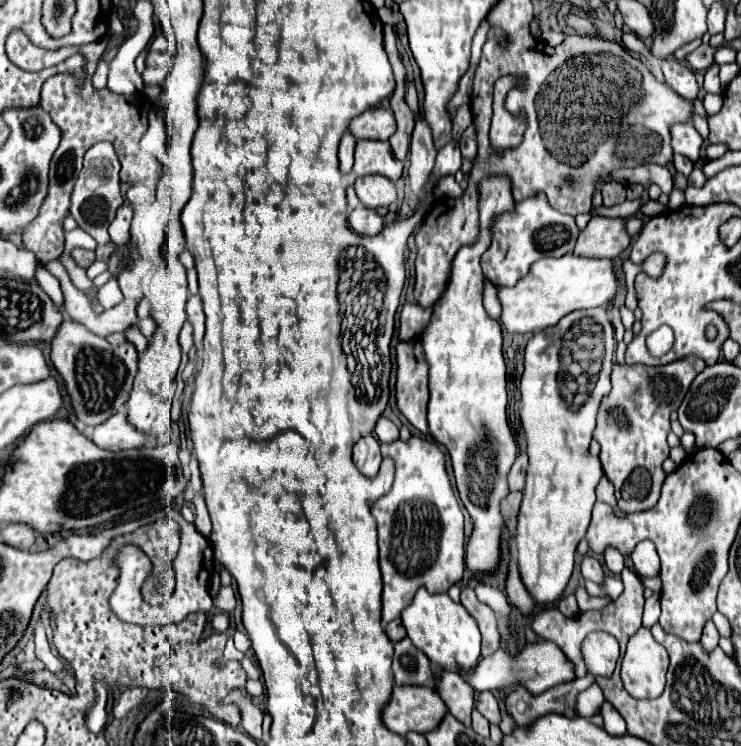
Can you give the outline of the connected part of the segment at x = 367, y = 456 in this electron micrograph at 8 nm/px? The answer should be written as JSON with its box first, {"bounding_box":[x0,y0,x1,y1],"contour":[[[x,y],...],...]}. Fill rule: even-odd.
{"bounding_box":[353,435,381,477],"contour":[[[373,435],[359,439],[353,447],[353,463],[365,477],[375,477],[381,465],[379,441]]]}

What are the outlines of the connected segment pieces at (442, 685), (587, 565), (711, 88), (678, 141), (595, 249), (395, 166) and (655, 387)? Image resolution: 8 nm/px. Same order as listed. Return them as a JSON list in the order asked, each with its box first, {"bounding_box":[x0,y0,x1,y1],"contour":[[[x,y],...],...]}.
[{"bounding_box":[433,667,475,725],"contour":[[[435,667],[433,675],[437,693],[447,703],[449,713],[465,725],[471,725],[471,711],[475,705],[473,689],[459,675],[453,675],[451,671],[441,671],[441,667]]]},{"bounding_box":[581,557,605,583],"contour":[[[585,557],[581,563],[581,573],[585,579],[593,581],[593,583],[603,583],[605,581],[605,571],[601,567],[601,563],[595,557]]]},{"bounding_box":[703,63,721,93],"contour":[[[713,63],[713,65],[707,69],[703,87],[705,87],[707,93],[721,93],[721,87],[719,87],[719,65],[717,65],[717,63]]]},{"bounding_box":[673,123,703,163],"contour":[[[691,123],[673,125],[673,151],[675,153],[687,157],[693,163],[699,163],[701,145],[703,145],[703,139]]]},{"bounding_box":[575,217,631,259],"contour":[[[591,217],[589,225],[581,231],[577,239],[575,255],[581,257],[605,257],[615,259],[631,245],[631,235],[627,233],[625,219],[607,219],[607,217]]]},{"bounding_box":[353,139,403,183],"contour":[[[361,139],[355,147],[353,171],[357,177],[377,173],[377,175],[383,175],[395,183],[401,177],[403,163],[393,157],[389,141]]]},{"bounding_box":[593,355,707,513],"contour":[[[697,355],[677,359],[663,367],[645,367],[645,365],[625,365],[613,367],[611,375],[611,393],[603,399],[597,415],[597,429],[593,439],[601,445],[601,465],[615,489],[621,489],[623,481],[635,467],[644,467],[651,473],[653,487],[644,499],[619,499],[617,505],[625,513],[647,511],[657,505],[661,495],[661,485],[665,481],[663,461],[669,457],[667,433],[669,433],[669,415],[677,409],[689,391],[693,379],[707,367]]]}]

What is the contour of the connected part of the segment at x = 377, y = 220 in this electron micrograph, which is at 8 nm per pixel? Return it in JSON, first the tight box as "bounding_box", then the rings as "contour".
{"bounding_box":[349,205,385,235],"contour":[[[359,205],[349,215],[349,227],[359,235],[379,235],[385,227],[385,221],[375,209],[367,209]]]}

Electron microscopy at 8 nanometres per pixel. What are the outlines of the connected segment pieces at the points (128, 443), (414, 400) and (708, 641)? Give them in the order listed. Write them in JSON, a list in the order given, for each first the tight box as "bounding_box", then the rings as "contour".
[{"bounding_box":[91,411,147,451],"contour":[[[119,411],[105,423],[97,425],[91,433],[91,439],[107,451],[123,451],[147,445],[147,435],[127,421],[125,411]]]},{"bounding_box":[397,339,429,435],"contour":[[[421,339],[401,341],[397,345],[397,397],[399,411],[407,417],[407,421],[417,427],[423,435],[429,433],[427,427],[427,359],[421,353]]]},{"bounding_box":[701,621,719,651],"contour":[[[709,621],[709,623],[705,625],[705,629],[703,629],[701,645],[703,645],[703,649],[705,649],[705,651],[713,651],[713,649],[717,647],[717,643],[719,643],[719,633],[717,633],[717,629],[715,629],[713,621]]]}]

